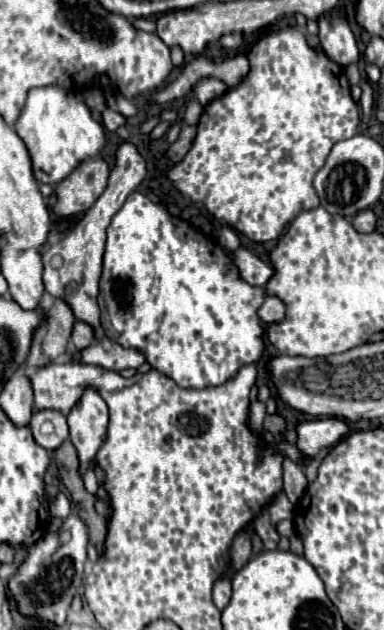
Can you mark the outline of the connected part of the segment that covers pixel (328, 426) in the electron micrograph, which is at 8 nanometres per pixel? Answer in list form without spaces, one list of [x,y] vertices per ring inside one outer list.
[[[324,418],[324,420],[310,420],[302,422],[298,428],[298,448],[308,456],[314,458],[320,448],[332,448],[348,434],[348,424],[340,418]]]

